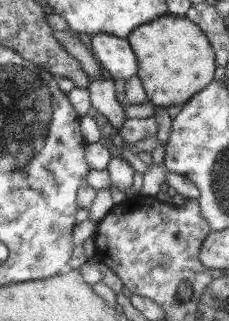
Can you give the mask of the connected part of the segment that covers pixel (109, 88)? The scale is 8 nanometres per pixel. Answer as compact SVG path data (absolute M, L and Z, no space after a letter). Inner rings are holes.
M107 77L89 80L86 91L89 95L90 105L101 116L105 116L113 128L119 130L126 117L123 115L122 103L118 102L115 97L113 80L109 80Z

